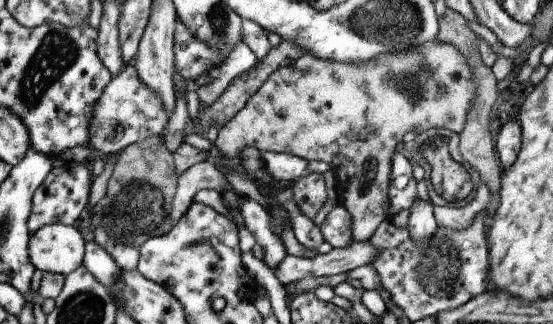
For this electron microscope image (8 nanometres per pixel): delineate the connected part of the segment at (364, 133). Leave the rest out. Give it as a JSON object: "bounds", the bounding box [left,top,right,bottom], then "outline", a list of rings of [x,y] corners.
{"bounds":[214,42,474,243],"outline":[[[424,42],[418,48],[412,50],[402,50],[402,52],[394,52],[394,54],[383,54],[378,56],[376,60],[368,60],[362,66],[360,64],[338,64],[332,60],[318,60],[314,56],[303,55],[296,58],[287,66],[280,66],[260,84],[260,87],[248,98],[246,104],[241,110],[238,110],[228,122],[224,122],[223,126],[218,130],[218,136],[214,140],[214,146],[224,158],[236,158],[242,152],[242,148],[254,148],[259,152],[276,152],[292,154],[306,161],[324,161],[330,164],[330,169],[336,174],[336,180],[341,188],[341,205],[350,215],[350,242],[366,243],[370,240],[370,236],[374,234],[376,228],[386,219],[388,212],[388,184],[390,181],[390,158],[395,152],[396,144],[401,142],[402,136],[406,132],[416,132],[416,135],[428,128],[442,127],[454,133],[460,133],[466,122],[468,110],[472,106],[472,98],[474,98],[474,82],[472,82],[472,74],[470,68],[464,60],[464,56],[460,56],[460,52],[456,52],[454,46],[450,44],[442,44],[440,42]]]}

